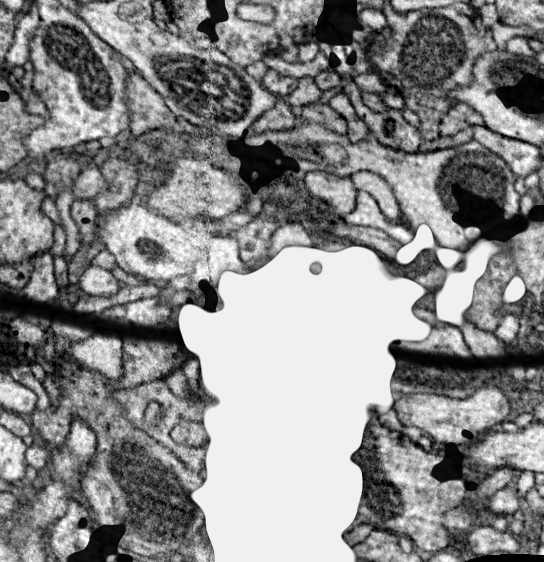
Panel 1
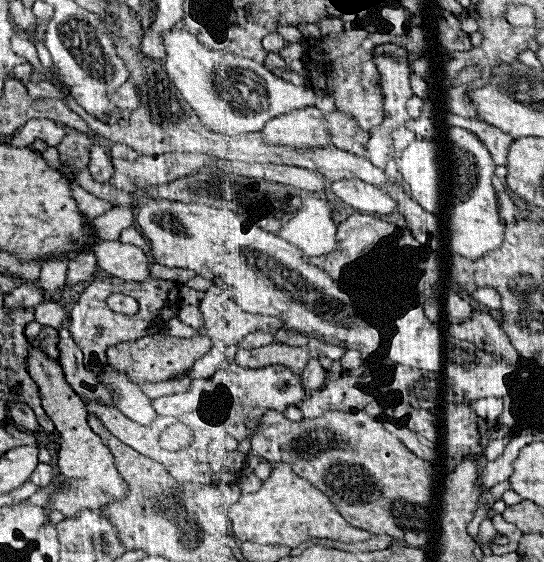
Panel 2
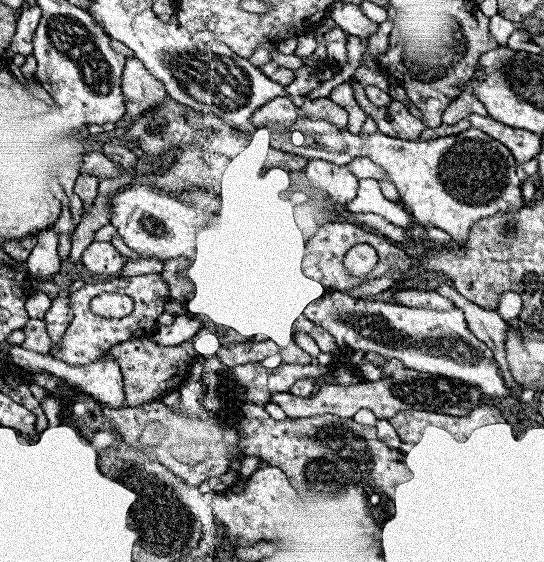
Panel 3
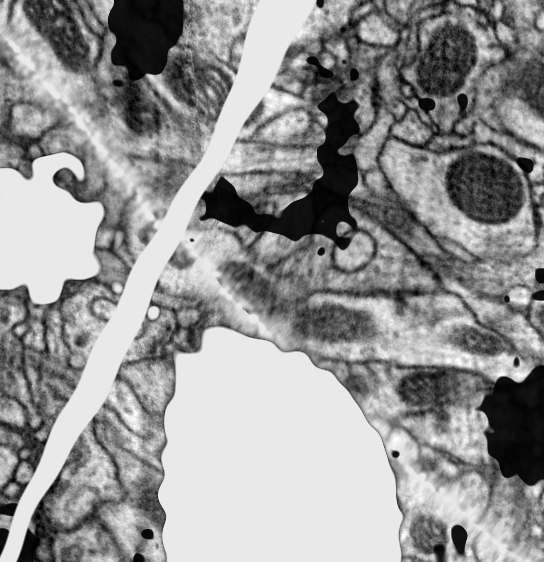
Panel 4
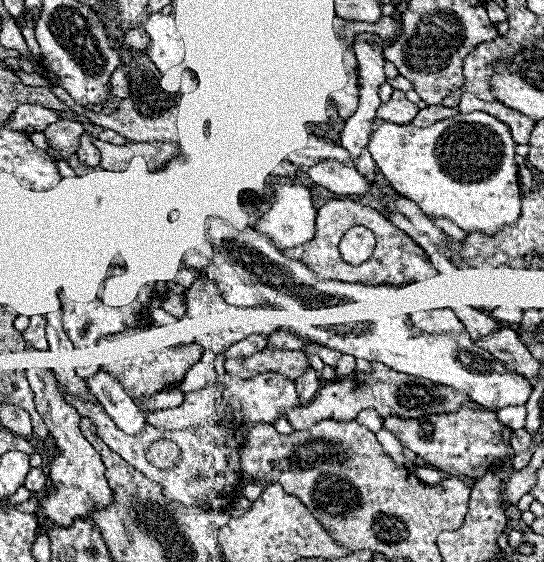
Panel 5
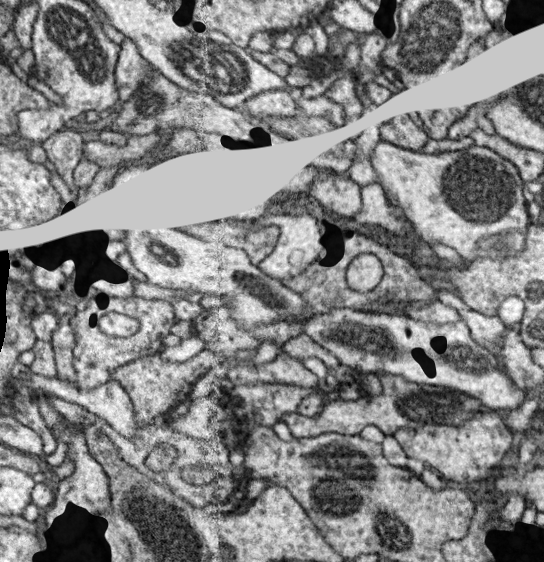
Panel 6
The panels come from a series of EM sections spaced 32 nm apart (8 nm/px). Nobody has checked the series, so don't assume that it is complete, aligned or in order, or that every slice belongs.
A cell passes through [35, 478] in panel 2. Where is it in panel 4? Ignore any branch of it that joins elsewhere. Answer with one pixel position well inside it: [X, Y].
[25, 474]

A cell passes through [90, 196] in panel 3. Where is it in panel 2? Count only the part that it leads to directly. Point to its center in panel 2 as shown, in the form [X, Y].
[101, 169]

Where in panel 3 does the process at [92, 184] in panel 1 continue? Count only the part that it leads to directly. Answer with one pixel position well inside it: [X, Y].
[94, 163]

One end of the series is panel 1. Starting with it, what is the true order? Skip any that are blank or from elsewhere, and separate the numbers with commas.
1, 3, 6, 4, 5, 2

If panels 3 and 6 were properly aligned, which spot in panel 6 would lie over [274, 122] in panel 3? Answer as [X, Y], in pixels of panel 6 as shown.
[270, 109]

